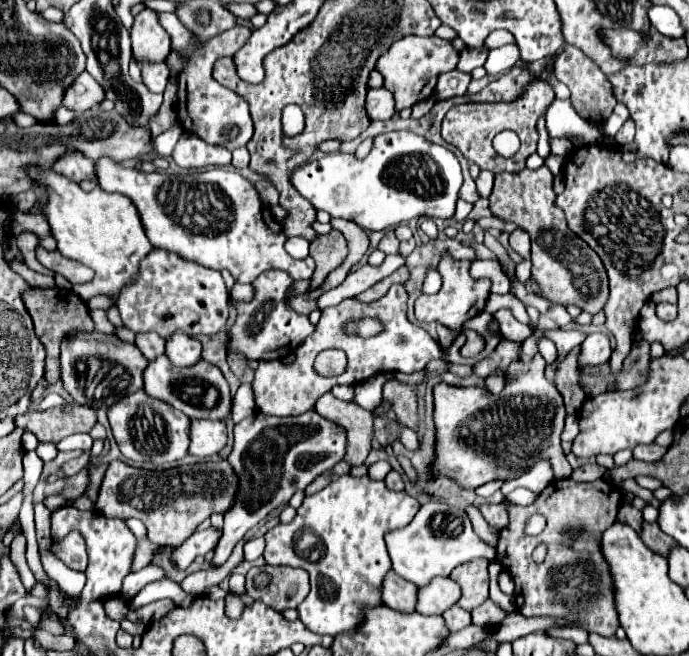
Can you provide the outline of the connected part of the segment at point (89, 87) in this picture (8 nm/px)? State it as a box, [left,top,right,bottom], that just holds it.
[62,71,104,113]

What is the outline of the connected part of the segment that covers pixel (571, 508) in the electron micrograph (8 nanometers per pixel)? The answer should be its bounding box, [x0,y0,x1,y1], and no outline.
[496,479,620,637]

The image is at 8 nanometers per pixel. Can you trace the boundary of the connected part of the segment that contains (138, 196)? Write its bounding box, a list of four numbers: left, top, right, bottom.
[96,159,314,283]

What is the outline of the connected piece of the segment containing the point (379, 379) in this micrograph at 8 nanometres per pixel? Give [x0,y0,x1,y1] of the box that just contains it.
[354,373,392,411]

